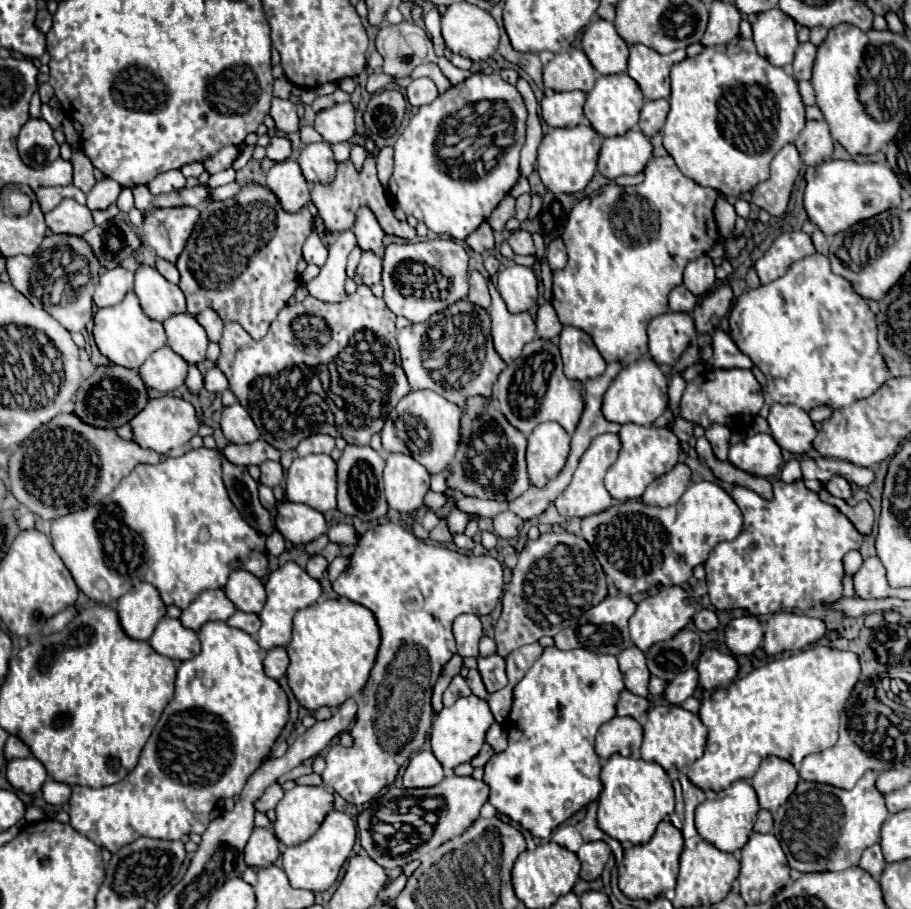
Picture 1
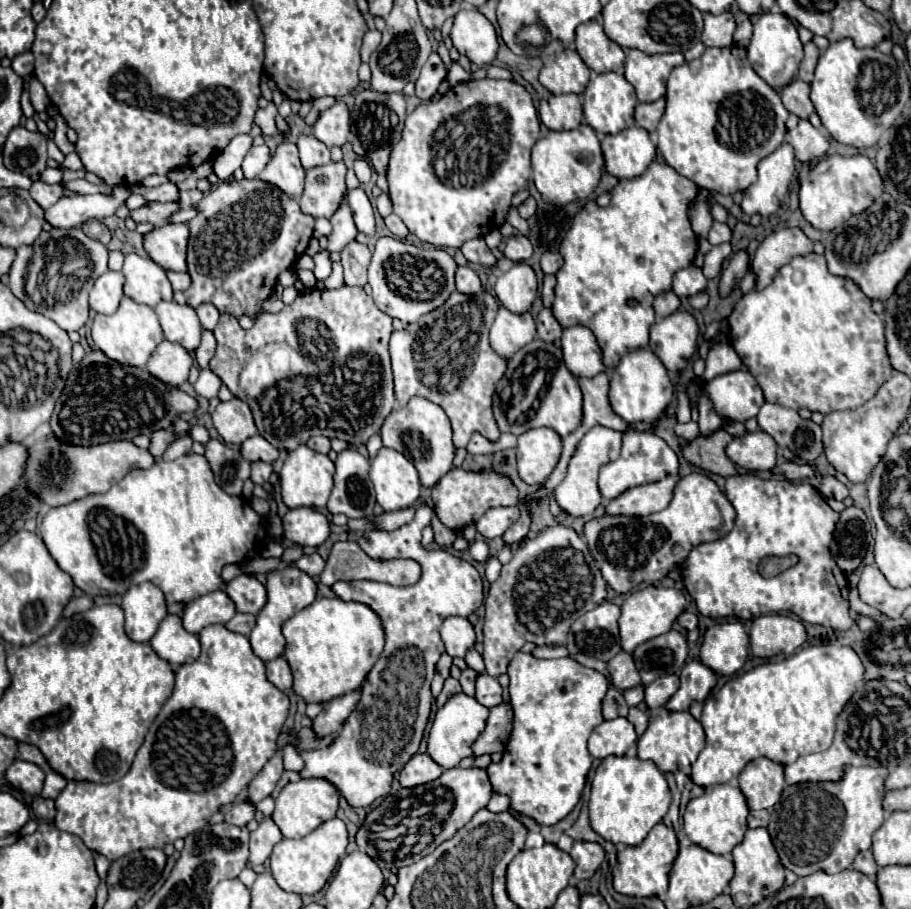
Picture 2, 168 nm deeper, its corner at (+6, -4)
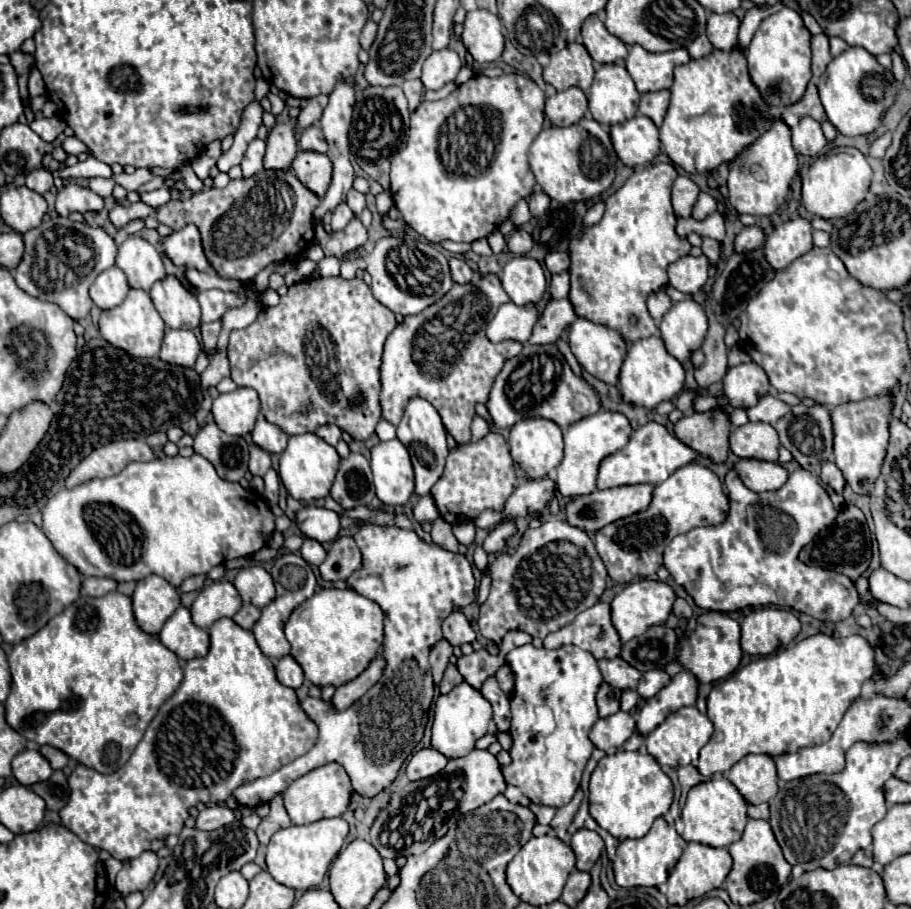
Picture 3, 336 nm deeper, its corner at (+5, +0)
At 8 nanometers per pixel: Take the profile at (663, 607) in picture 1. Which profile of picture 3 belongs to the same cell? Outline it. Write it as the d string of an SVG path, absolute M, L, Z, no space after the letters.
M638 580L632 584L626 584L626 588L622 588L616 598L612 600L612 622L620 634L622 642L632 640L634 636L640 636L642 632L646 632L652 626L662 626L666 624L670 612L672 612L672 604L676 600L676 594L672 590L672 586L668 586L666 582L660 580Z

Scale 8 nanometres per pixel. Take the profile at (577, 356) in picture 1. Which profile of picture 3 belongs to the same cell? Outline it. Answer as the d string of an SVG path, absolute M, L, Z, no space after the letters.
M578 318L570 326L568 344L586 372L608 384L618 384L618 372L628 346L618 332Z

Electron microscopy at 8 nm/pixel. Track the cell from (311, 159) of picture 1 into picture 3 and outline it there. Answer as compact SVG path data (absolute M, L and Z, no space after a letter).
M312 124L310 128L306 128L300 138L298 138L298 144L302 150L308 150L308 152L320 152L320 154L326 154L328 148L326 148L326 140L322 136L322 130L318 124Z

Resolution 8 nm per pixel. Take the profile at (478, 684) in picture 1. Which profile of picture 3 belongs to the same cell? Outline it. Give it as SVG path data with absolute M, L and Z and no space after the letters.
M478 650L478 652L472 652L470 656L460 656L456 666L458 666L458 672L472 688L482 688L482 684L490 676L496 676L498 668L503 664L504 658L500 654L492 656L486 650Z

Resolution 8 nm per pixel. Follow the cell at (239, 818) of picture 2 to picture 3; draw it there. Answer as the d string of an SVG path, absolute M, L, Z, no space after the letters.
M216 804L216 806L210 806L210 808L204 808L200 814L198 814L198 822L196 822L196 828L200 830L216 830L216 828L222 828L222 826L228 826L236 822L236 814L232 808L228 808L226 804Z

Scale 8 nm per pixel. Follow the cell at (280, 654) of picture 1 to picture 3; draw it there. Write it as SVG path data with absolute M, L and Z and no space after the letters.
M282 656L282 658L274 660L274 668L276 668L276 678L280 684L294 688L294 690L302 686L304 674L302 674L300 664L292 656Z

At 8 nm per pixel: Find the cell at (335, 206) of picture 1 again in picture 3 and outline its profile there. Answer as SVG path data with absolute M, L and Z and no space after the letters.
M298 152L298 156L292 162L292 168L298 176L298 180L310 188L320 200L326 196L326 188L332 180L332 164L326 154L318 152Z

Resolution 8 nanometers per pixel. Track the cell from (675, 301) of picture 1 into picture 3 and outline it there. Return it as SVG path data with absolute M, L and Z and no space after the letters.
M664 290L652 292L652 294L648 296L648 312L652 314L652 318L654 318L656 322L662 320L662 316L670 310L670 306L672 306L672 300L668 298L668 294L666 294Z

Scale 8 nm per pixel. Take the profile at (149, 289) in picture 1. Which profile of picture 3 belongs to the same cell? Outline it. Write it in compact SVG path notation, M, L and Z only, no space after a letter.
M130 236L118 248L116 266L126 274L130 288L150 290L154 282L166 276L160 252L140 236Z

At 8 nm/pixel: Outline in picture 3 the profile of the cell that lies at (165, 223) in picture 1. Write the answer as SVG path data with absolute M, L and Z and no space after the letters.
M186 224L182 230L176 230L162 238L160 242L162 252L176 264L184 268L196 268L196 270L210 270L210 264L204 258L200 232L194 228L194 224Z

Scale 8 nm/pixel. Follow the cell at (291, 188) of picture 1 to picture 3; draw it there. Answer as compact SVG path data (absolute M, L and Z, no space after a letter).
M276 124L266 140L264 168L268 170L290 170L294 156L300 152L292 124Z

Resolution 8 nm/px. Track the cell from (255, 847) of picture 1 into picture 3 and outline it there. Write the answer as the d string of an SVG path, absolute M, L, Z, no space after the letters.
M274 796L270 800L270 814L266 818L262 818L260 826L256 828L256 836L260 840L260 846L266 846L270 842L270 836L282 828L288 828L292 826L286 810L284 810L284 804L282 804L282 796Z

